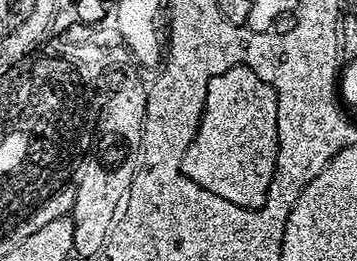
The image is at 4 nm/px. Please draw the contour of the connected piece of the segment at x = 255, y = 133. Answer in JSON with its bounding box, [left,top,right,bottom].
[179,65,280,209]

